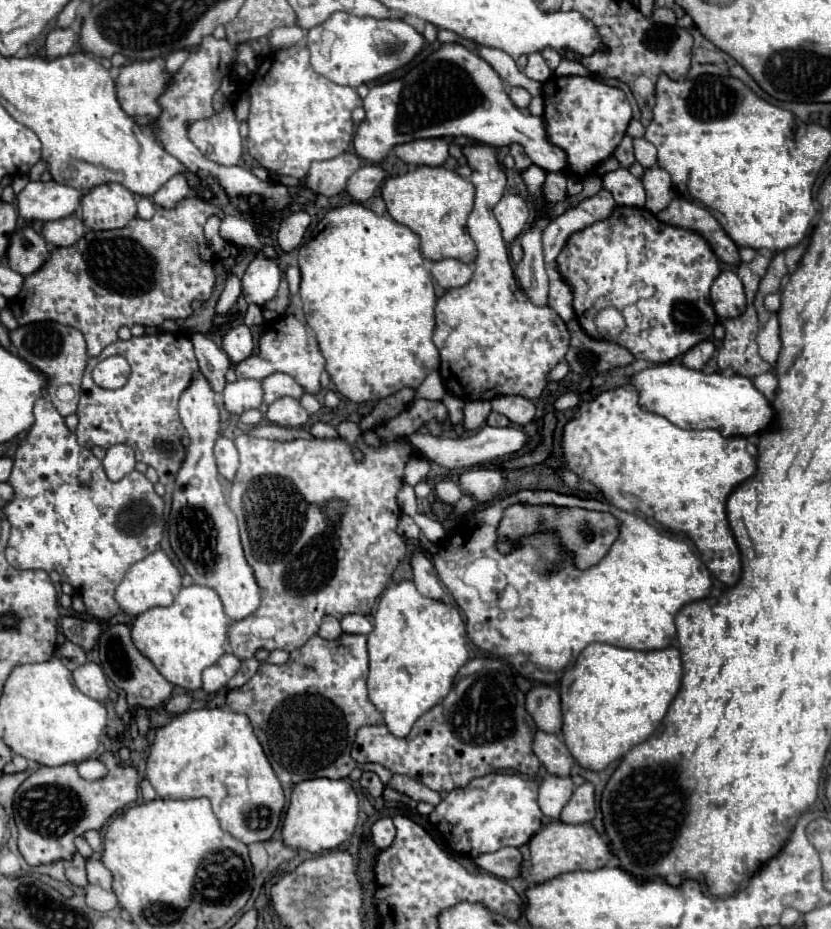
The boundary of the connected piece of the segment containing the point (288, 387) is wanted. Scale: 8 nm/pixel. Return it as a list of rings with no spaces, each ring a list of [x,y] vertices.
[[[275,372],[267,378],[263,378],[261,386],[263,386],[263,402],[265,404],[273,404],[275,400],[279,400],[283,396],[301,398],[305,394],[303,388],[299,388],[299,384],[295,384],[295,380],[291,380],[291,376],[287,376],[283,372]]]

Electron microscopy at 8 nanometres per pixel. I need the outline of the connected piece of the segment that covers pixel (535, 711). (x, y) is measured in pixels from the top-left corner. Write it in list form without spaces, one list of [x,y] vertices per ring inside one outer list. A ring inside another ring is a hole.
[[[539,684],[527,694],[527,712],[535,720],[537,728],[549,734],[561,734],[563,718],[559,694],[555,688]]]

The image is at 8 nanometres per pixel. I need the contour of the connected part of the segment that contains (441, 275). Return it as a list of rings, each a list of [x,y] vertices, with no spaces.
[[[439,260],[433,264],[431,268],[431,274],[433,278],[437,280],[437,284],[445,290],[449,288],[459,288],[459,286],[465,286],[469,280],[471,280],[471,268],[469,264],[463,264],[459,260]]]

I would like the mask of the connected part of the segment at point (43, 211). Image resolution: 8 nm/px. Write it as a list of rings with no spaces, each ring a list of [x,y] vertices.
[[[29,182],[17,196],[17,210],[25,220],[59,220],[71,216],[83,192],[57,182]]]

